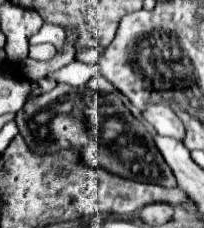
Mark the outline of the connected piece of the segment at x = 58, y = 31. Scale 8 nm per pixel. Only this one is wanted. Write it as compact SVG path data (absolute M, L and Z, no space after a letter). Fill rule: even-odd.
M42 24L42 28L30 38L30 42L52 42L56 44L58 50L62 50L64 40L66 40L66 32L56 24Z

